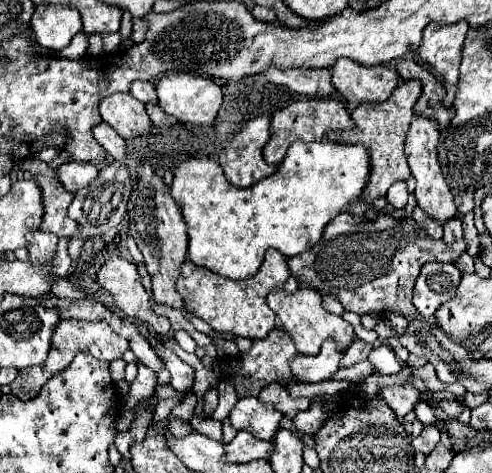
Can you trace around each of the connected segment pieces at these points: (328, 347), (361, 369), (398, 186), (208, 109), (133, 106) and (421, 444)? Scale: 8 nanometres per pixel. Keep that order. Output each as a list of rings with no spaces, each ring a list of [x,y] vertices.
[[[327,341],[317,357],[295,355],[291,361],[291,373],[301,383],[319,383],[331,379],[331,375],[339,369],[343,353],[335,349],[333,341]]]
[[[363,360],[352,367],[339,369],[333,378],[338,381],[346,380],[352,383],[359,383],[373,373],[374,366],[368,360]]]
[[[403,181],[393,183],[393,185],[389,187],[389,191],[387,191],[387,201],[389,201],[395,209],[403,209],[405,203],[407,203],[407,197],[409,197],[409,193],[407,193],[407,185],[405,185]]]
[[[175,73],[159,79],[155,83],[159,107],[173,115],[181,123],[195,123],[195,125],[211,125],[217,117],[217,111],[221,107],[221,87],[215,85],[209,77],[191,75],[191,73]]]
[[[115,93],[105,97],[99,105],[99,111],[103,121],[109,123],[123,139],[147,135],[151,129],[151,119],[145,113],[145,105],[129,93]]]
[[[425,425],[419,437],[413,439],[413,447],[425,455],[429,455],[439,445],[439,429],[433,425]]]

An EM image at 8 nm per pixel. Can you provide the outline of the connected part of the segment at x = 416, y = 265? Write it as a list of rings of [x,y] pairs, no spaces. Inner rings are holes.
[[[339,213],[325,227],[321,241],[309,251],[289,257],[287,267],[299,287],[333,295],[341,301],[345,311],[373,317],[397,313],[415,319],[419,313],[411,303],[411,293],[421,267],[431,261],[457,261],[465,249],[465,239],[451,245],[443,239],[429,239],[411,217],[395,219],[391,215],[377,215],[373,221],[363,221],[349,213]]]

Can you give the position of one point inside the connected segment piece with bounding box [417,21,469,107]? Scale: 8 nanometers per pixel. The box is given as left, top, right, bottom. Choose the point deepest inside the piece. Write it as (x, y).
(441, 47)

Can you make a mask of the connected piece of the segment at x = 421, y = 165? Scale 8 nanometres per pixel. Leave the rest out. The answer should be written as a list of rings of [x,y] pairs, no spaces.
[[[415,117],[411,121],[411,129],[405,141],[405,155],[411,167],[413,177],[417,179],[417,189],[415,189],[415,197],[417,197],[417,205],[435,221],[439,221],[441,225],[445,225],[449,219],[453,219],[457,215],[455,203],[453,203],[453,195],[449,191],[449,185],[441,173],[439,161],[437,161],[437,143],[439,143],[439,125],[433,119],[425,119],[425,117]]]

